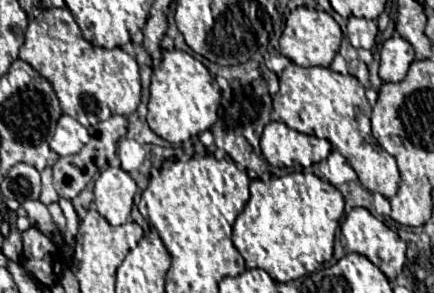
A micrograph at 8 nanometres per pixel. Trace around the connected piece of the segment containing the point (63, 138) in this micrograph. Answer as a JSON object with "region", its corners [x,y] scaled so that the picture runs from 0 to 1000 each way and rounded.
{"region":[[[143,389],[143,403],[134,410],[124,471],[115,478],[115,505],[134,532],[161,532],[161,526],[175,526],[175,512],[184,512],[198,478],[203,478],[198,437],[180,410],[161,403],[157,389]]]}

